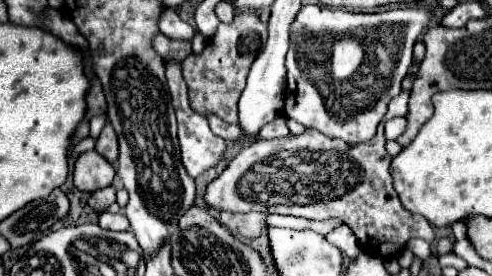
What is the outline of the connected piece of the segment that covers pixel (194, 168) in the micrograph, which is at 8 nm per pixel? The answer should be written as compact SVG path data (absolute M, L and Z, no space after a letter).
M165 60L165 76L167 76L167 84L171 90L171 98L173 98L173 108L177 112L177 122L179 122L179 146L181 146L181 162L187 170L187 174L191 178L197 178L201 172L205 172L207 168L215 166L219 162L219 158L225 152L225 140L215 136L207 124L207 118L197 114L191 106L189 106L189 98L187 98L187 84L181 76L181 64L175 60Z

